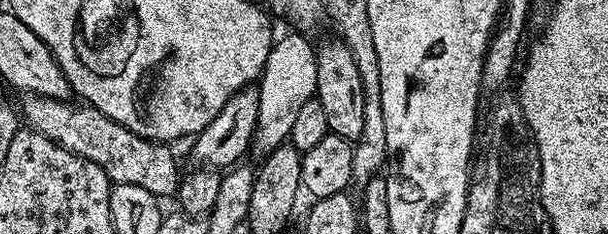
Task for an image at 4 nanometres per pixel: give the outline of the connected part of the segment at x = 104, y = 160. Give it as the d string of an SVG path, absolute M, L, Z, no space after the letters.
M23 94L21 99L22 111L20 107L20 115L29 130L37 131L39 135L48 137L53 143L68 149L76 156L84 157L89 163L100 165L113 184L140 185L141 188L146 189L159 199L165 199L168 196L171 198L177 194L182 175L178 173L176 159L165 142L141 138L131 130L124 129L118 122L108 120L89 105L72 107L69 102L48 99L43 95Z

